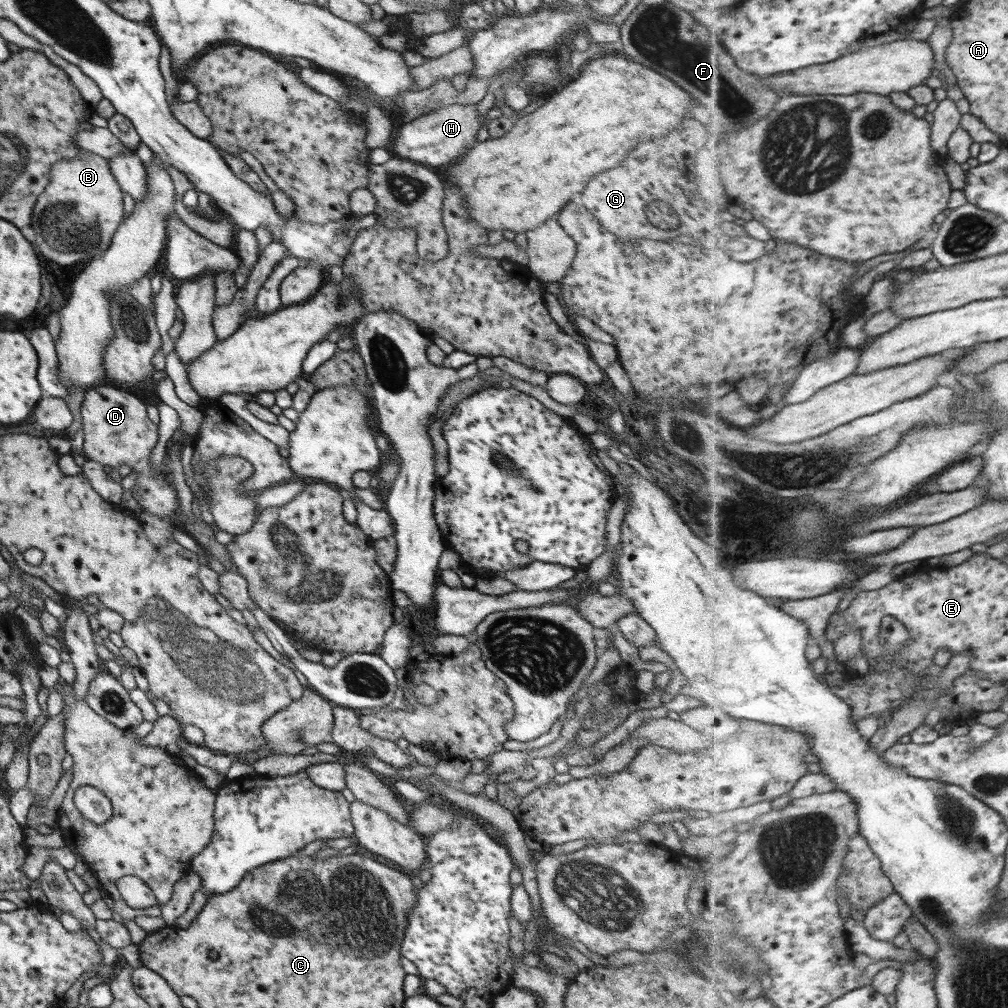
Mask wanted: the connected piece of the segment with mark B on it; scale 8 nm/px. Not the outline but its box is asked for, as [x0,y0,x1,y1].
[32,149,124,264]

